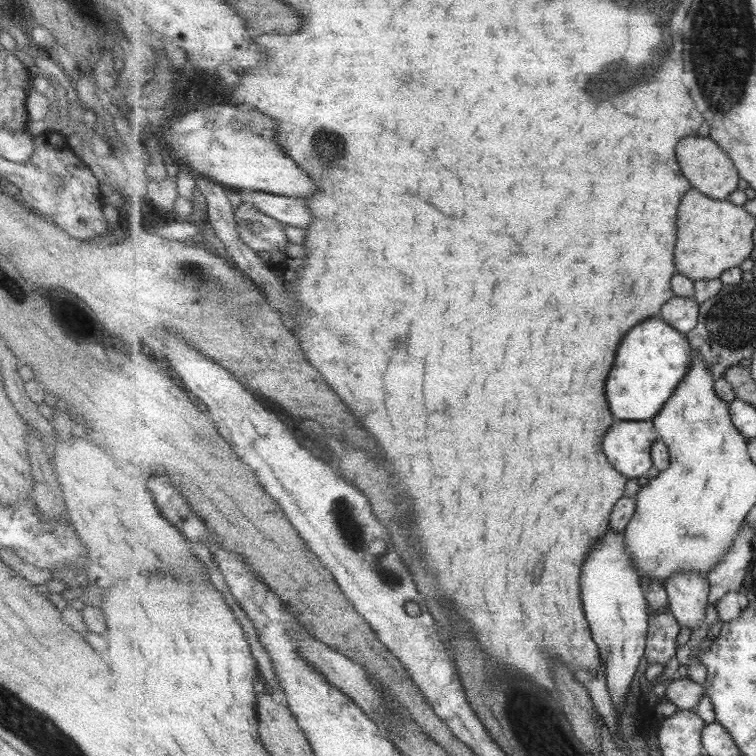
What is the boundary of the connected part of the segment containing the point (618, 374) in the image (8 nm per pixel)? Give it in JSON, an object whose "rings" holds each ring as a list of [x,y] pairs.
{"rings":[[[649,318],[634,326],[619,348],[619,358],[607,382],[607,398],[615,420],[647,421],[658,416],[693,367],[693,347],[682,331],[662,318]]]}

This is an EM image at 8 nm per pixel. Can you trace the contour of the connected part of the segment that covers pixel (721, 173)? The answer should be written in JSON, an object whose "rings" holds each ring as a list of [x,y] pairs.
{"rings":[[[697,134],[693,135],[693,138],[683,138],[683,142],[679,142],[677,146],[677,154],[679,154],[679,164],[683,166],[683,175],[690,180],[692,189],[719,201],[727,201],[729,194],[737,190],[739,180],[742,179],[738,167],[735,167],[730,155],[710,136],[701,137]]]}

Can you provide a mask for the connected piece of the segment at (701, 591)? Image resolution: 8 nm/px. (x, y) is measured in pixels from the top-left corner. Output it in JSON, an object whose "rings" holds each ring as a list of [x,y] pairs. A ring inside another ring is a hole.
{"rings":[[[680,572],[666,584],[670,598],[670,611],[683,628],[695,630],[707,618],[710,607],[710,581],[707,575],[696,572]]]}

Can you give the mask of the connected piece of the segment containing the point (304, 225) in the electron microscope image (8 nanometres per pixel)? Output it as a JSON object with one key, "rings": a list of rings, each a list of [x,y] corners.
{"rings":[[[254,191],[251,196],[241,194],[241,198],[242,203],[253,205],[286,225],[304,230],[311,226],[312,214],[305,200]]]}

